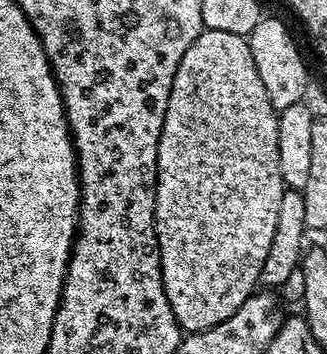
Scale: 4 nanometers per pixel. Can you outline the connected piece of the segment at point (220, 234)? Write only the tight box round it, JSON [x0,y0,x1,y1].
[154,30,283,332]

